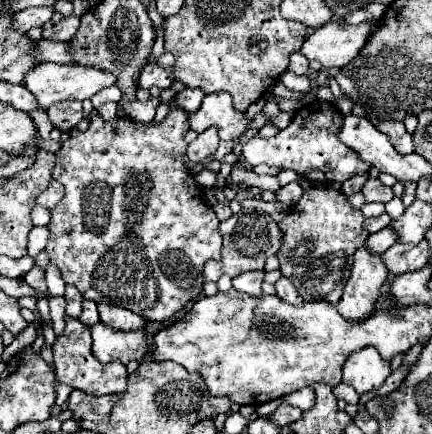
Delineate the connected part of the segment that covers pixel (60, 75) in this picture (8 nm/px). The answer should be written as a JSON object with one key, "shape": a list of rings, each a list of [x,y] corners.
{"shape":[[[39,64],[37,68],[33,68],[27,78],[25,78],[25,86],[35,94],[35,98],[39,100],[39,106],[49,108],[55,102],[61,100],[89,100],[93,94],[101,92],[103,88],[109,88],[115,84],[115,76],[111,72],[93,68],[93,66],[81,66],[81,64]]]}

